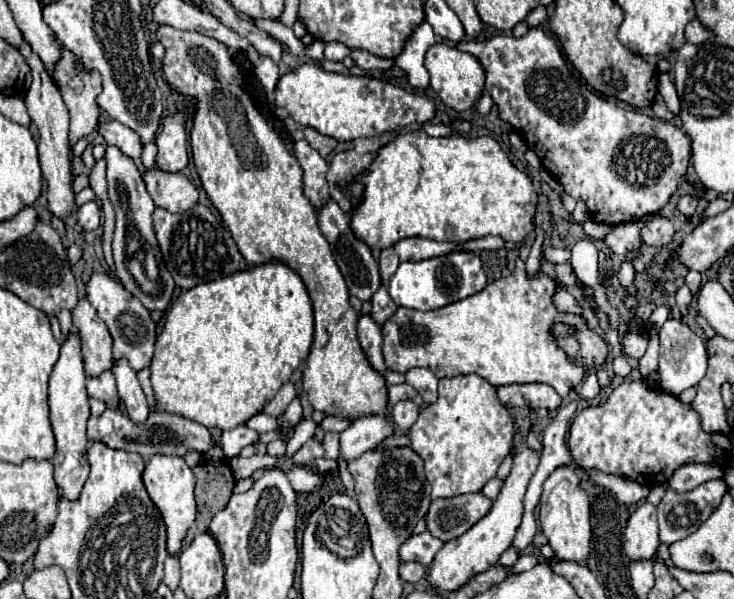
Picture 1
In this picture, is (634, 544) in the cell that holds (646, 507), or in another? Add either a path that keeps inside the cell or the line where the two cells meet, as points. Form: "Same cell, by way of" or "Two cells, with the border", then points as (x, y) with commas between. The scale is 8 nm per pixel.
Same cell, by way of (637, 526)

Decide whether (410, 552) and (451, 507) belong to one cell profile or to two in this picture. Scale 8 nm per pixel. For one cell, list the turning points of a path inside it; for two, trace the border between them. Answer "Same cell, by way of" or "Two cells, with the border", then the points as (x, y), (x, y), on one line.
Two cells, with the border (427, 530), (429, 530), (429, 532), (431, 532), (433, 536), (440, 538), (444, 543)

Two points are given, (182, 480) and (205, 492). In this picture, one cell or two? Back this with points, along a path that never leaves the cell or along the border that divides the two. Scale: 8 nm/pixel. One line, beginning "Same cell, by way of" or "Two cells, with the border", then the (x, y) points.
Two cells, with the border (183, 548), (182, 543), (189, 528), (195, 523), (197, 515), (197, 503), (194, 495), (196, 478), (192, 469)

